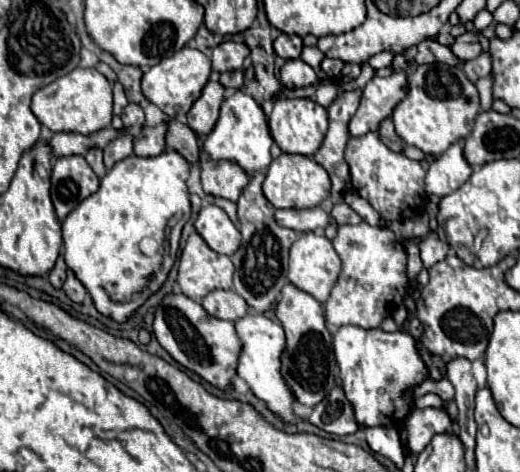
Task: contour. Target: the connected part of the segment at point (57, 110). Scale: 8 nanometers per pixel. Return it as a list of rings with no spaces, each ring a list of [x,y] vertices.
[[[74,68],[32,96],[32,112],[52,132],[78,132],[90,136],[100,128],[110,126],[112,84],[94,68]]]

